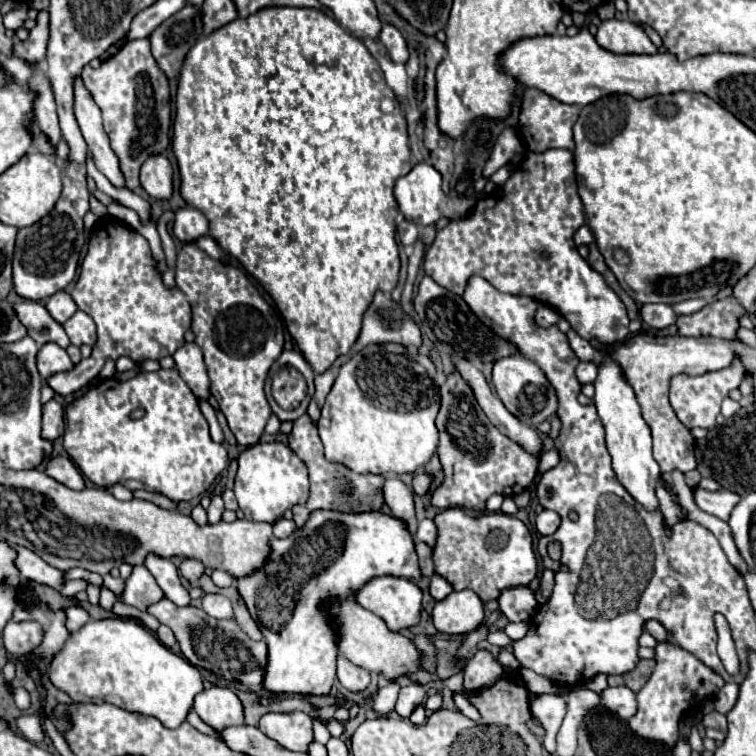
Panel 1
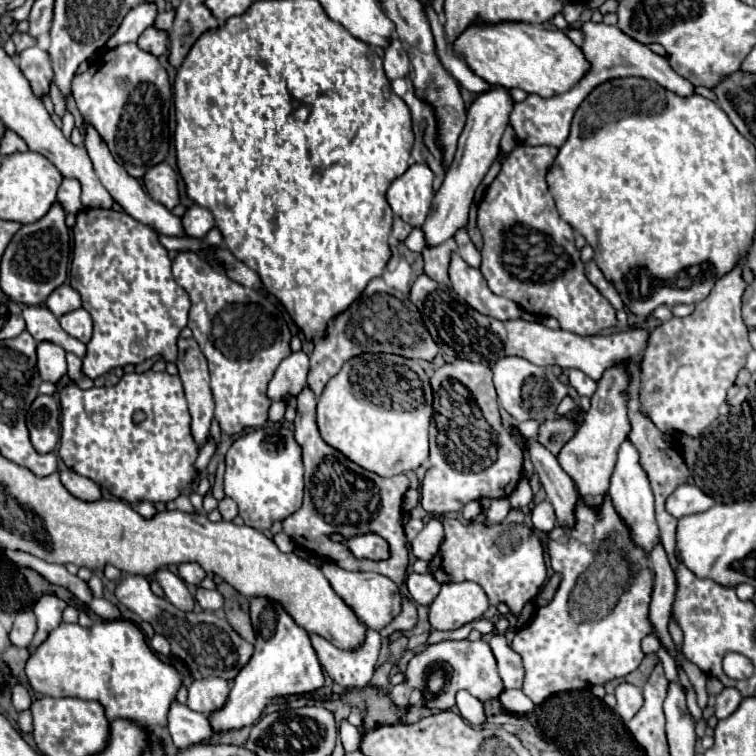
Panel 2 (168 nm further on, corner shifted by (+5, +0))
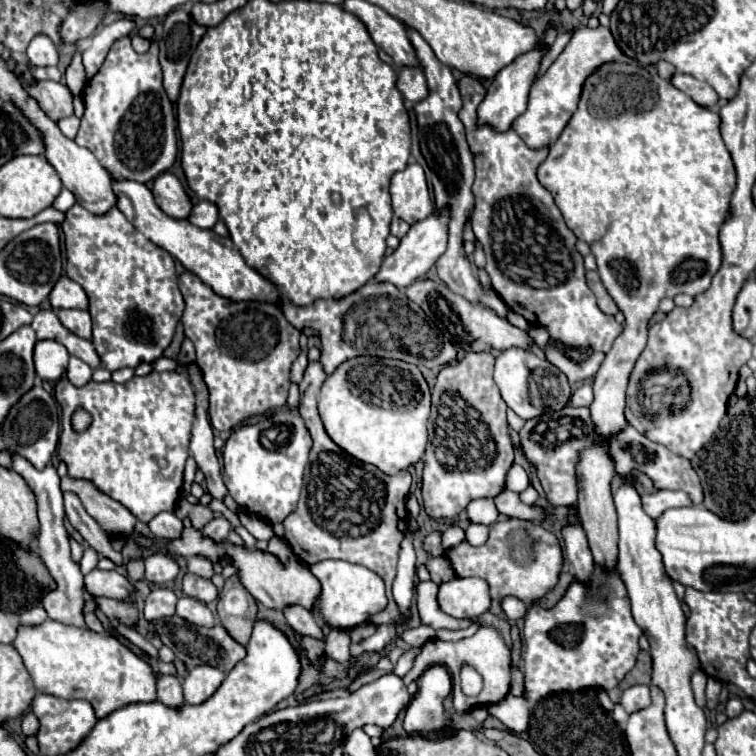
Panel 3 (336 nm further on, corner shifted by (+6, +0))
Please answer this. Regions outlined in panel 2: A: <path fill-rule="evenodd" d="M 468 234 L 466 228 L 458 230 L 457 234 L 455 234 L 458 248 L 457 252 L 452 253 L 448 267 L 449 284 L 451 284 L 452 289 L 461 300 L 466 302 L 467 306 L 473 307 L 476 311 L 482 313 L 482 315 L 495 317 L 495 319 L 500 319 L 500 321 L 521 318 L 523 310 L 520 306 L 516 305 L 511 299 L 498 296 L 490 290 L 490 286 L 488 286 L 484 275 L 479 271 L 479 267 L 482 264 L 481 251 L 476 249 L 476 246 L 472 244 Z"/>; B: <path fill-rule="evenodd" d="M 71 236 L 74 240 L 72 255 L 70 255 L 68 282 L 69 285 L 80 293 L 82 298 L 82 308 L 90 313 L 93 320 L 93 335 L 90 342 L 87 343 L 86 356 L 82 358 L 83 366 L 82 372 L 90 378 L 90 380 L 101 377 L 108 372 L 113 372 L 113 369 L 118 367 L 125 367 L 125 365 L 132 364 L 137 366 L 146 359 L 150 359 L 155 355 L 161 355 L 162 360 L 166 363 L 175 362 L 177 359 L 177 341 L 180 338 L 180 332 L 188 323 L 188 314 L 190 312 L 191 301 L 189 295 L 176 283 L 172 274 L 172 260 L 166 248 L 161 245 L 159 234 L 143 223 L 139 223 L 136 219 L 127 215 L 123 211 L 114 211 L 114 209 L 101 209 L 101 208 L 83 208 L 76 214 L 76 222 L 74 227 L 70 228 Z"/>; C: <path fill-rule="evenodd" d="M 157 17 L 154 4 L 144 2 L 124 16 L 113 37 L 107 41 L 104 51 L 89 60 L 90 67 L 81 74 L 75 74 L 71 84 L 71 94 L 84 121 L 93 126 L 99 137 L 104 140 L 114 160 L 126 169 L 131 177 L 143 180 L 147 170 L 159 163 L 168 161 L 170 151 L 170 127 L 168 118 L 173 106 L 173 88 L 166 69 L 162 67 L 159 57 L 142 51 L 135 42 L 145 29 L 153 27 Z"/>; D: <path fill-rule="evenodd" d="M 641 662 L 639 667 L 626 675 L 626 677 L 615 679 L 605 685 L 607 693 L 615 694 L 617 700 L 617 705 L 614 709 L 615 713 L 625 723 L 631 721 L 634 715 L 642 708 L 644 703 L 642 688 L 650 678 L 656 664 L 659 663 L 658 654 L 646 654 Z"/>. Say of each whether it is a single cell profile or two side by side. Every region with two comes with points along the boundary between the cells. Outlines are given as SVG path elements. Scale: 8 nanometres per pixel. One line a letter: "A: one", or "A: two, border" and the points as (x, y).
A: two, border (457, 251), (471, 267), (478, 269)
B: one
C: two, border (134, 42), (125, 42), (104, 50)
D: two, border (641, 688), (630, 682), (622, 682), (615, 688), (614, 692)

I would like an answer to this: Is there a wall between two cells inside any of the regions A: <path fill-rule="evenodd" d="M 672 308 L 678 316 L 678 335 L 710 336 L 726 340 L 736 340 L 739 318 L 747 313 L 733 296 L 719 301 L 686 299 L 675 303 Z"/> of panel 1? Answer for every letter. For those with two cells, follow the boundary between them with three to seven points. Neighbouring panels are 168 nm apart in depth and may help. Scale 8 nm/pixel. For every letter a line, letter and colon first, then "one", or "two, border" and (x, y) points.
A: two, border (708, 301), (698, 310), (678, 316)

